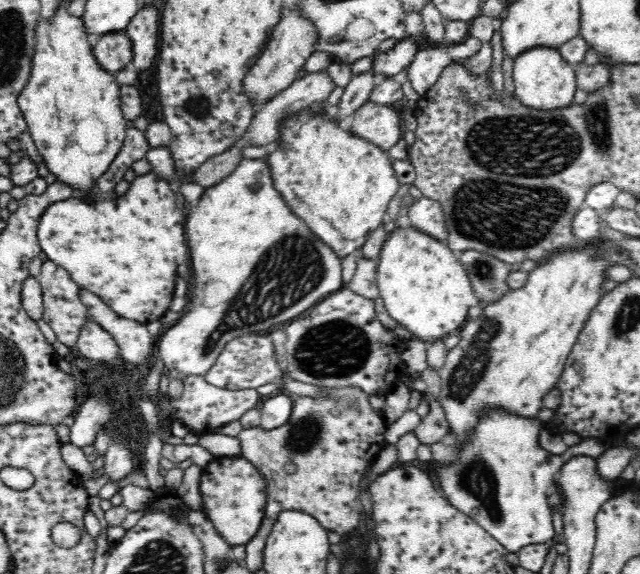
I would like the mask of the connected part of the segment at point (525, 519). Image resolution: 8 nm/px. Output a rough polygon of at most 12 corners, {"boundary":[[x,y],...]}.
{"boundary":[[492,412],[437,471],[451,505],[509,554],[556,537],[549,495],[571,456],[539,419]]}

